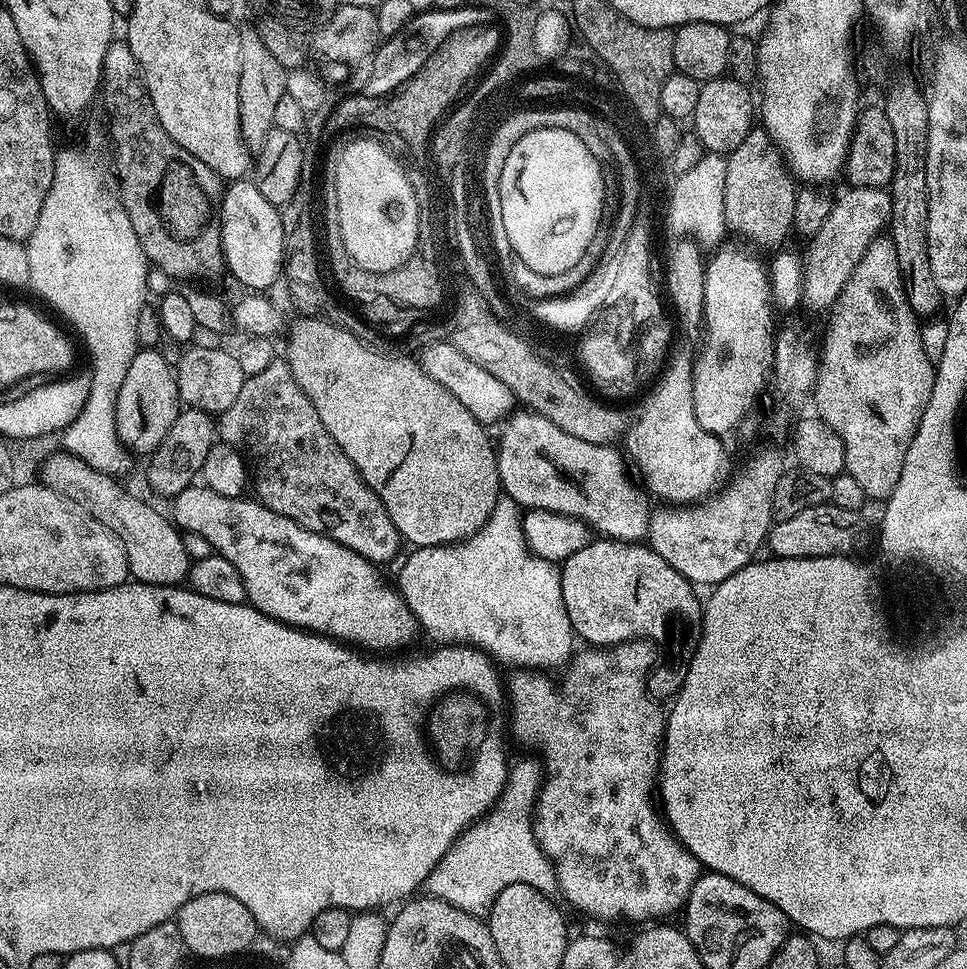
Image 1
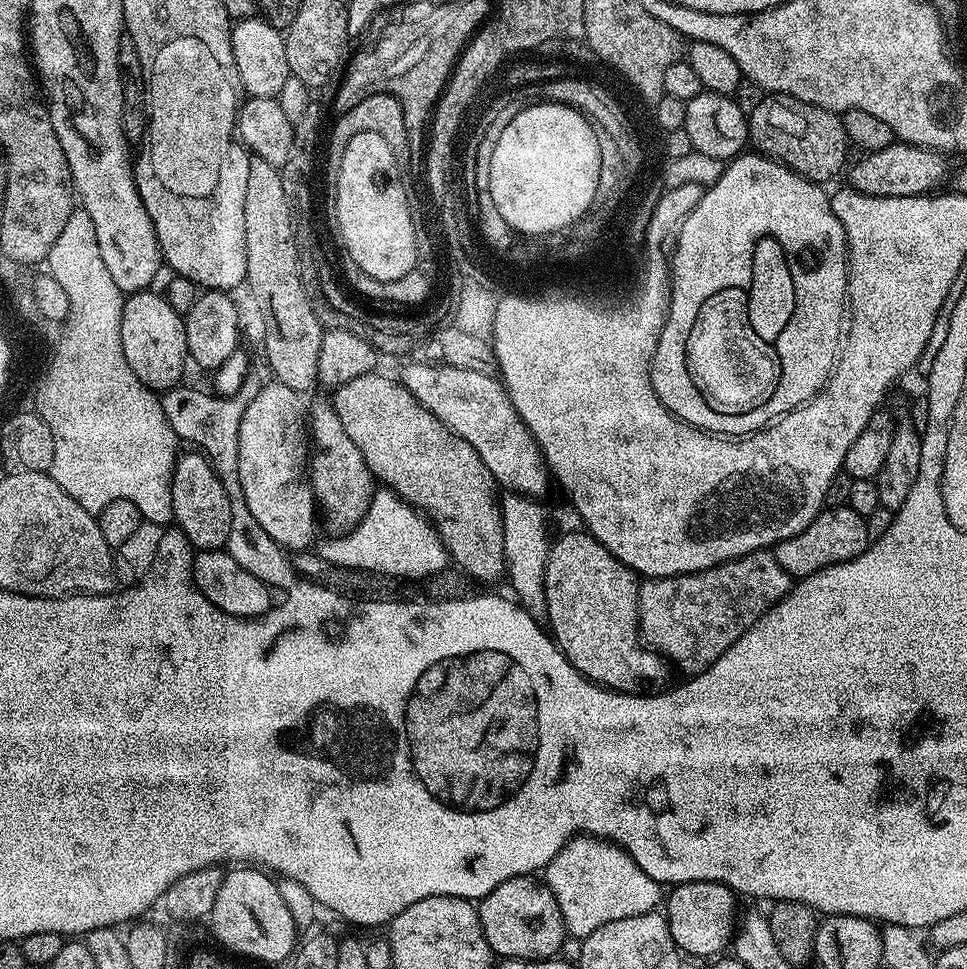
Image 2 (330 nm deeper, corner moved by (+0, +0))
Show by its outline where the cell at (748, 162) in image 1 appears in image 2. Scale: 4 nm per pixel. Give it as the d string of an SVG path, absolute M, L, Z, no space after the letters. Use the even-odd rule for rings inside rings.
M768 94L762 102L758 102L758 110L754 110L748 116L748 134L751 143L753 145L756 143L760 147L757 149L763 155L770 156L773 160L778 160L786 167L794 169L800 176L817 182L834 179L843 170L850 151L843 119L837 113L783 94Z

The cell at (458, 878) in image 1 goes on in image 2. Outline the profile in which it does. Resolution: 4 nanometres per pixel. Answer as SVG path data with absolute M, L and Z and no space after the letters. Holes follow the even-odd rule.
M594 836L572 837L543 869L542 876L558 902L558 910L562 910L564 930L569 937L589 936L598 926L606 926L606 922L655 912L662 904L661 884L650 878L620 845Z

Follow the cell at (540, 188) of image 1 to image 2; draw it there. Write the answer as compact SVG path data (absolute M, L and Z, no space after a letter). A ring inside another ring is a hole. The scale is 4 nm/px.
M531 103L502 130L494 166L496 203L514 231L525 236L542 236L547 232L567 229L577 220L587 217L595 200L600 158L593 121L583 116L577 108L568 108L564 104Z

